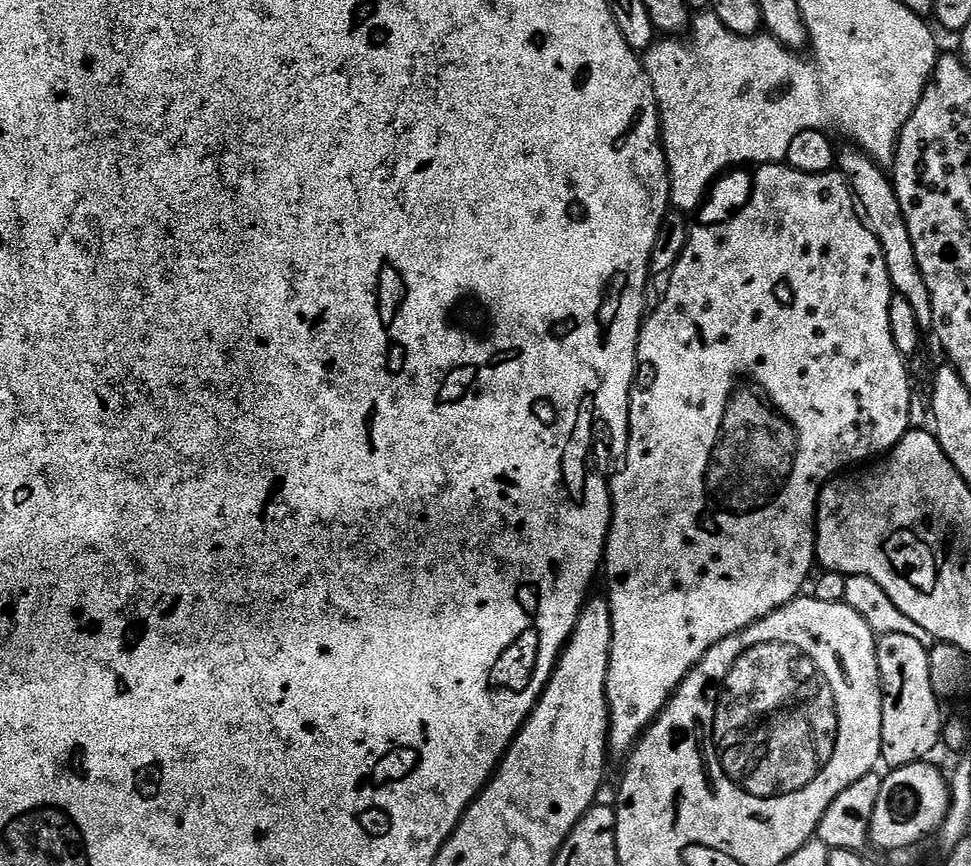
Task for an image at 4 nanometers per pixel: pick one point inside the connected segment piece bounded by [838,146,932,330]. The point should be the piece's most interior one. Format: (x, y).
(875, 194)

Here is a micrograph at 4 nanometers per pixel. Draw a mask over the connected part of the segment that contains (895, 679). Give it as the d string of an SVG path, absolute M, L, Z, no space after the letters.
M910 634L881 635L876 647L884 687L880 759L889 769L927 761L942 740L946 716L940 713L942 700L931 685L929 649L922 641Z

